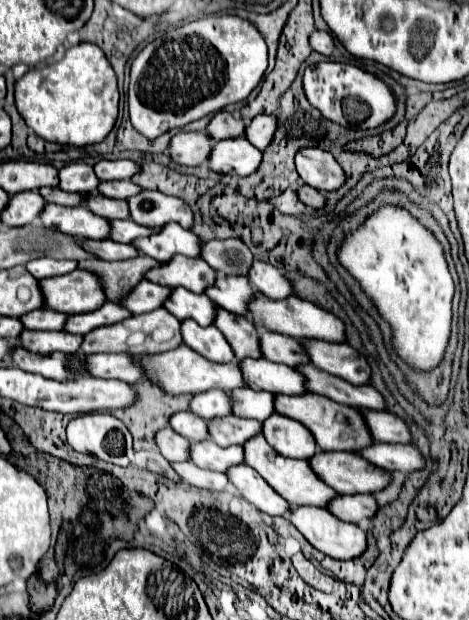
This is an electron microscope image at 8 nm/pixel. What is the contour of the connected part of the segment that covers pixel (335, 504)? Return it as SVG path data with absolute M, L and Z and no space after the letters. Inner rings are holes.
M342 494L328 504L328 510L344 522L360 522L370 520L380 510L380 506L372 494Z

